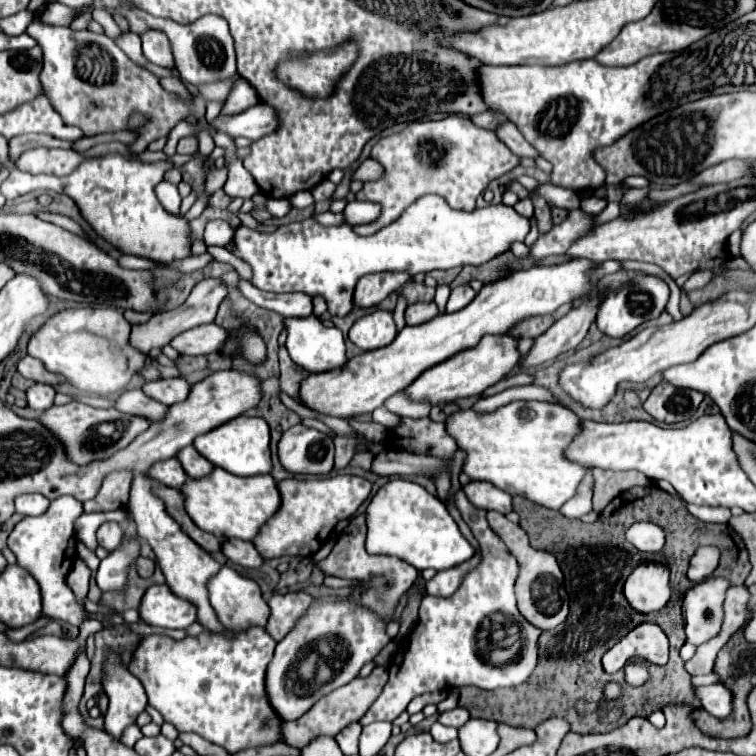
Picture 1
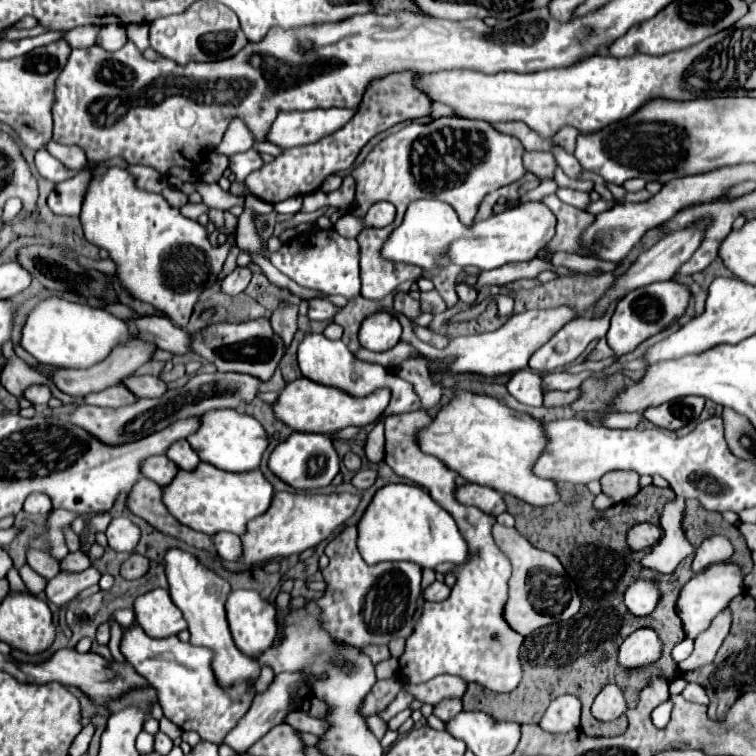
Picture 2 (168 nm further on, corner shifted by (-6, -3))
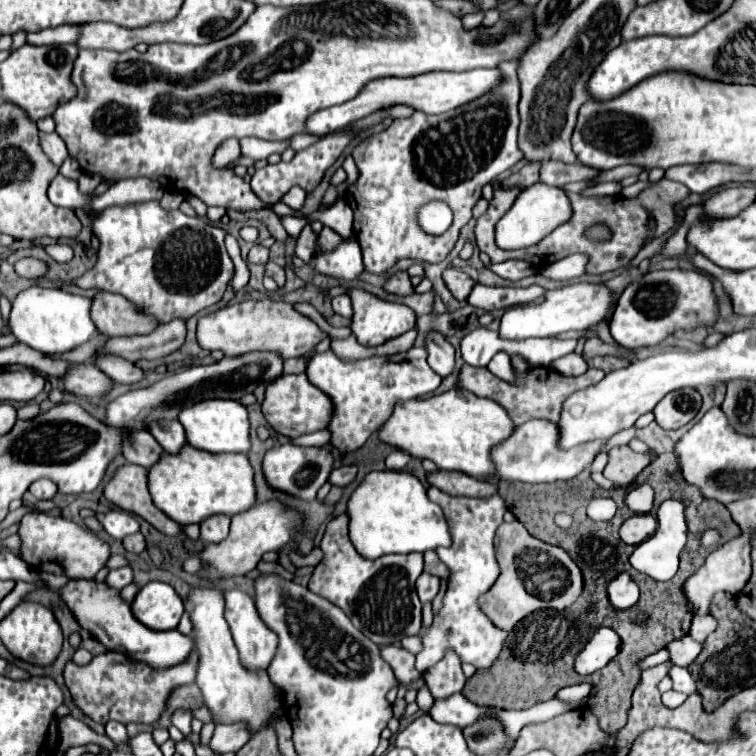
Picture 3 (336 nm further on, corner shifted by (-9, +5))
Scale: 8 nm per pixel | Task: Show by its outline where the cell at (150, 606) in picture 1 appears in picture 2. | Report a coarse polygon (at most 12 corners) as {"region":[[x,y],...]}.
{"region":[[156,588],[134,604],[152,638],[188,628],[168,590]]}

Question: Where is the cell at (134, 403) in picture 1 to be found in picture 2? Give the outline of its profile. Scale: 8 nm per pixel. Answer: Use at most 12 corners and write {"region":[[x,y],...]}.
{"region":[[122,384],[84,396],[86,404],[122,408],[138,398]]}

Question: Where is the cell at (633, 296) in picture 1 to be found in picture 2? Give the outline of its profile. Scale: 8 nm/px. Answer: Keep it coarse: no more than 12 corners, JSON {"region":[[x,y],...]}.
{"region":[[676,280],[632,290],[616,304],[618,356],[678,320],[690,290]]}

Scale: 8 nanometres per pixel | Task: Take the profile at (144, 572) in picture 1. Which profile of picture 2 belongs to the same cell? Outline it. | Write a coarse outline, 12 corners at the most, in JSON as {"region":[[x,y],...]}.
{"region":[[132,554],[122,564],[126,580],[142,578],[150,570],[150,560]]}

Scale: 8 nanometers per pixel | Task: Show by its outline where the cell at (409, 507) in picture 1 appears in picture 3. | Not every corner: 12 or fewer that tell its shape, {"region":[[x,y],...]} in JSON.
{"region":[[369,472],[347,500],[363,558],[451,542],[409,472]]}

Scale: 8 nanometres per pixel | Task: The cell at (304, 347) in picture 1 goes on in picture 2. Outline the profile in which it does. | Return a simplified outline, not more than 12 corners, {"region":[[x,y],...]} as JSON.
{"region":[[308,334],[298,346],[304,378],[392,398],[384,416],[420,408],[392,368],[358,360],[342,340]]}

